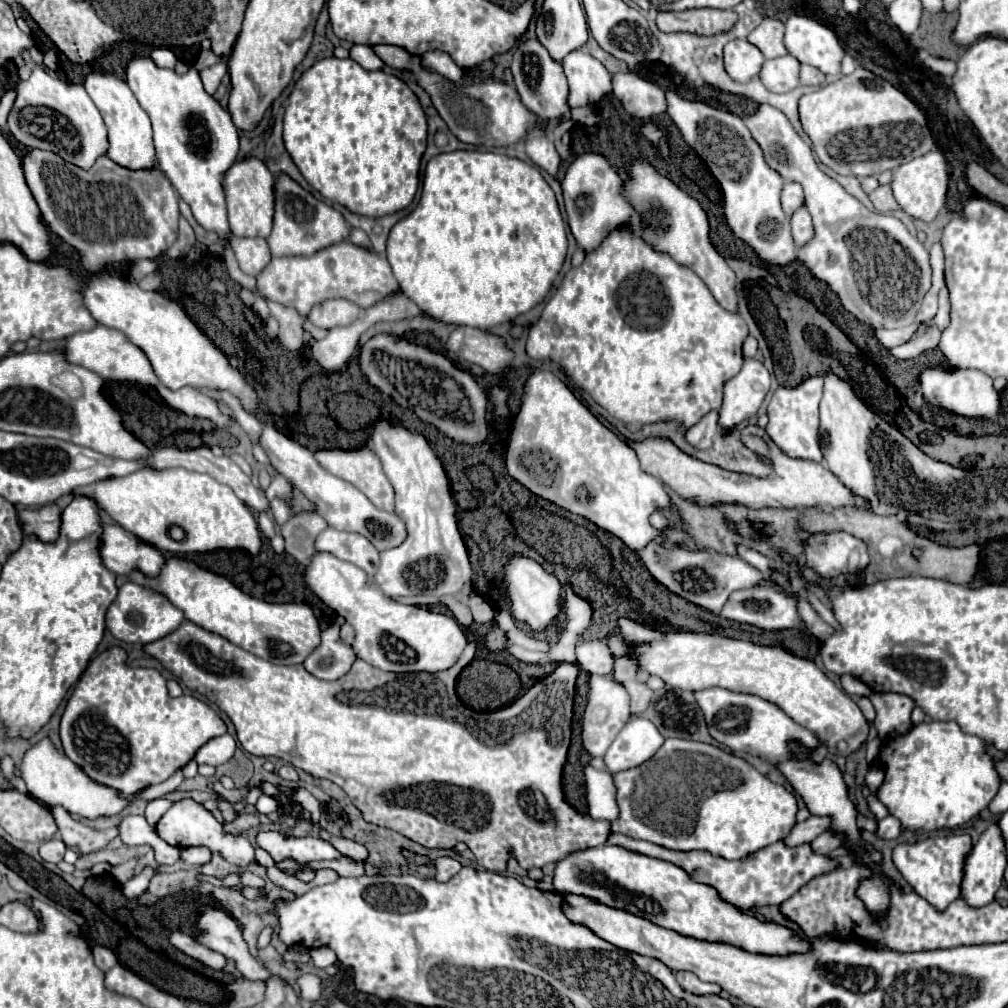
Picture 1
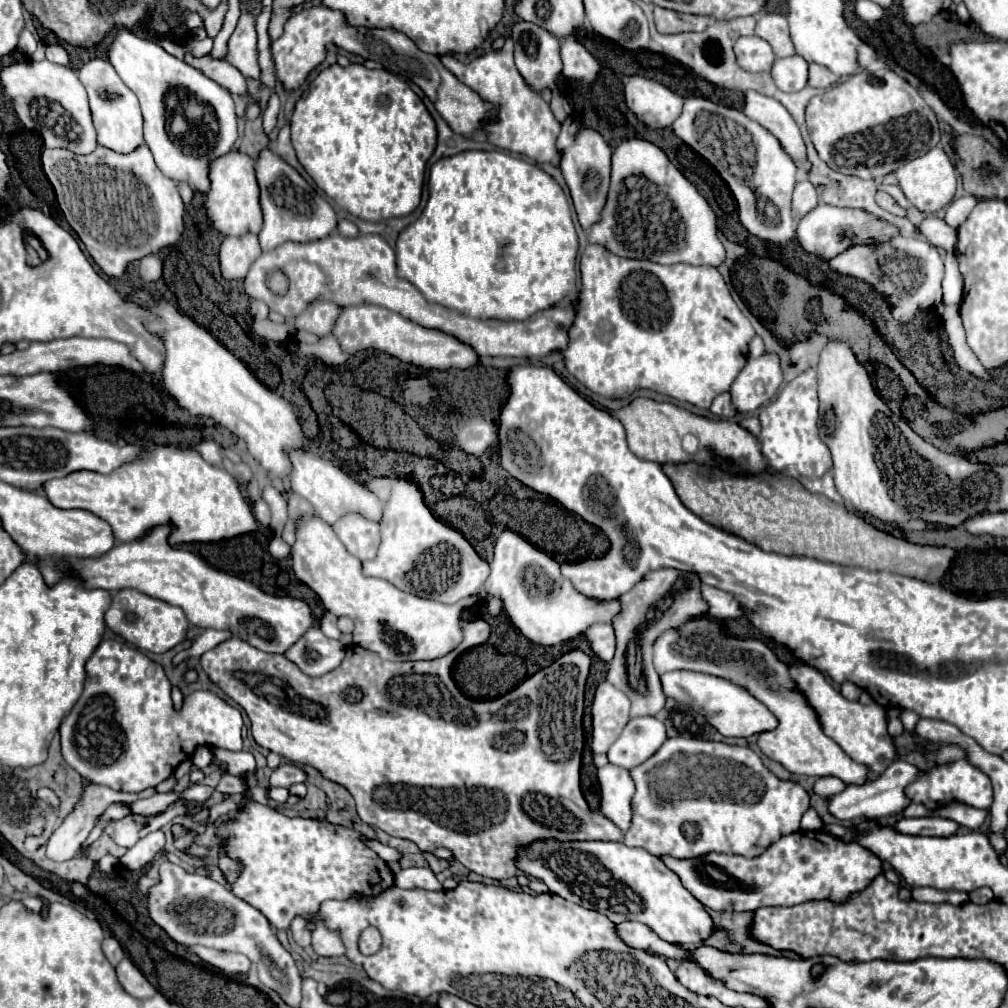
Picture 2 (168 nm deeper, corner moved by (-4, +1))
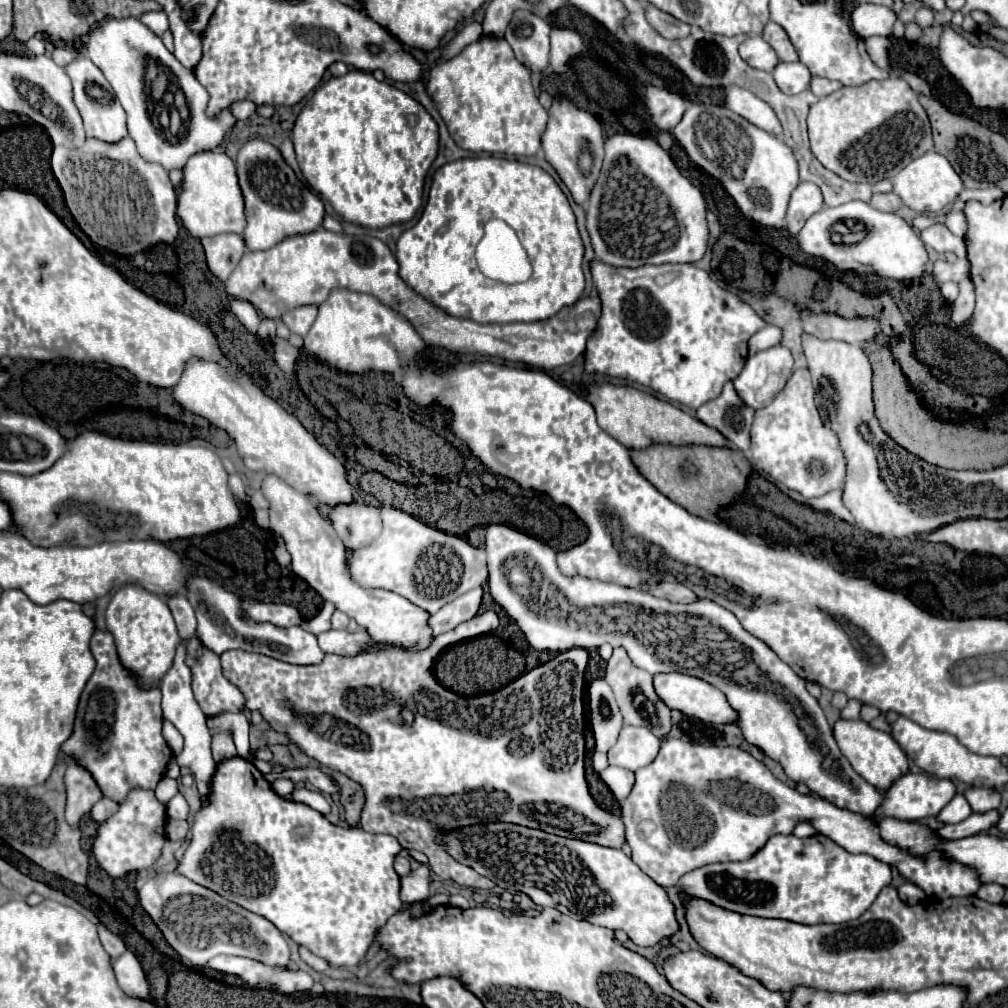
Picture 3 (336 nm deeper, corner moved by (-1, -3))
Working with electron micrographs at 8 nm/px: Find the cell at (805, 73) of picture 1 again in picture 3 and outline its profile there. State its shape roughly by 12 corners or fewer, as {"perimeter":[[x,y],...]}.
{"perimeter":[[823,77],[811,79],[811,91],[817,97],[841,89],[839,81]]}

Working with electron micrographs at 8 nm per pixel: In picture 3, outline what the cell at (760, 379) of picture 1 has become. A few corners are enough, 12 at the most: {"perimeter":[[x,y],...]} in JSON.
{"perimeter":[[783,345],[747,359],[733,381],[749,407],[769,405],[793,371]]}

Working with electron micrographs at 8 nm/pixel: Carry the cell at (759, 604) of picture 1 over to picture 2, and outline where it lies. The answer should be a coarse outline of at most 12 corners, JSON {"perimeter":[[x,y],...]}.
{"perimeter":[[704,585],[702,595],[716,619],[746,615],[734,593]]}

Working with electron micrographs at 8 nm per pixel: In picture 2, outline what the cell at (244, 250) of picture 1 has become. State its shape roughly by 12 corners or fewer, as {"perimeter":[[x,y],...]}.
{"perimeter":[[256,235],[226,237],[220,247],[224,279],[244,279],[262,255]]}

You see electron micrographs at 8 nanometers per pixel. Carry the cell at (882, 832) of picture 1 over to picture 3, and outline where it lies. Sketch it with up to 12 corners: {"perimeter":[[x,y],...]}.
{"perimeter":[[999,811],[971,813],[961,823],[937,831],[943,839],[963,839],[989,831]]}

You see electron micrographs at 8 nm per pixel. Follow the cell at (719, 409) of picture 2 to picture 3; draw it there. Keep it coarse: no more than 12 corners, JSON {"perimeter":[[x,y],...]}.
{"perimeter":[[731,381],[697,419],[717,429],[739,451],[749,449],[755,409]]}

